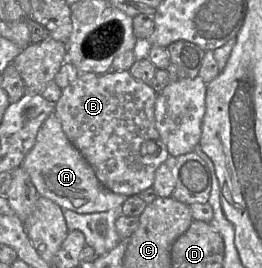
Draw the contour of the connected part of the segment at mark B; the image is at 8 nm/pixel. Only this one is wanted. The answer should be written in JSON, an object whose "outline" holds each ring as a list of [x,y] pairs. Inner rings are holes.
{"outline":[[[128,70],[104,74],[87,72],[80,73],[71,85],[63,88],[55,104],[54,113],[64,133],[91,165],[101,184],[114,193],[132,196],[153,187],[156,170],[170,156],[156,129],[157,95],[150,85],[135,79]]]}

